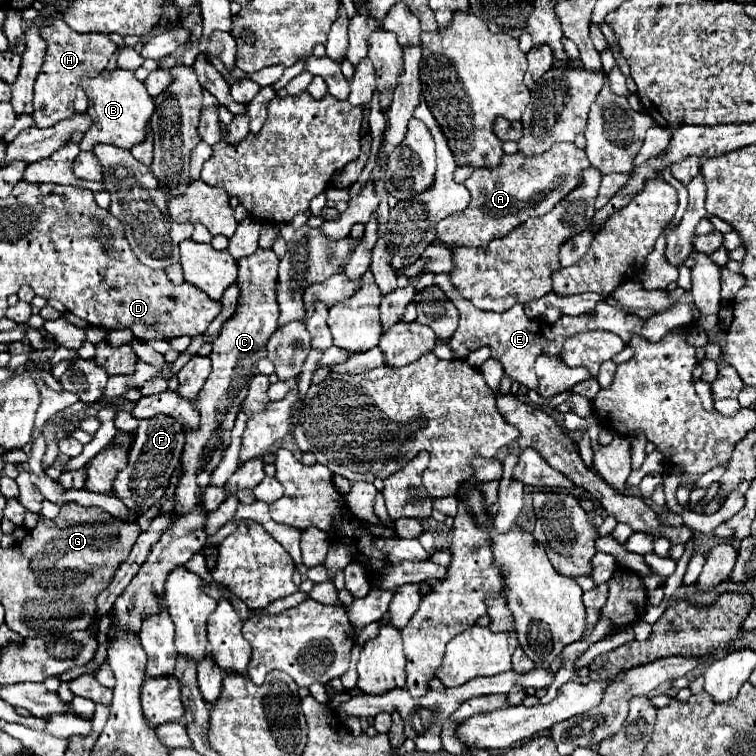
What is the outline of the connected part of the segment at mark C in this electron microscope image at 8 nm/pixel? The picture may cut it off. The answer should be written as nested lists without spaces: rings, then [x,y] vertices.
[[[257,249],[251,257],[239,259],[239,301],[233,317],[223,323],[221,335],[213,341],[211,349],[211,375],[207,377],[203,389],[195,399],[195,409],[199,409],[199,427],[185,429],[185,449],[181,455],[181,477],[177,481],[175,491],[175,509],[177,519],[163,531],[161,539],[151,547],[147,561],[139,569],[139,573],[131,579],[125,591],[117,597],[113,611],[117,611],[119,623],[123,629],[135,629],[139,633],[143,617],[149,613],[159,613],[163,609],[163,585],[167,581],[167,573],[185,565],[195,553],[199,553],[207,541],[207,533],[203,529],[203,521],[207,511],[203,509],[203,493],[211,481],[211,473],[223,459],[223,451],[231,443],[231,429],[235,425],[235,417],[241,409],[243,399],[247,397],[249,379],[257,373],[257,361],[267,357],[267,341],[277,331],[279,305],[275,301],[275,285],[277,285],[277,265],[279,259],[273,249]]]

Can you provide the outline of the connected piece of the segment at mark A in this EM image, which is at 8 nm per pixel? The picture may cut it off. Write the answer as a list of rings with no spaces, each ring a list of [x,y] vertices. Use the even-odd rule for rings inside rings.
[[[555,143],[543,155],[525,159],[521,153],[505,155],[497,169],[475,169],[465,181],[471,191],[469,207],[459,213],[445,217],[437,223],[437,237],[447,245],[459,247],[487,247],[491,239],[505,237],[511,229],[517,229],[531,217],[545,215],[551,211],[571,189],[583,183],[583,169],[589,167],[587,155],[575,143]]]

